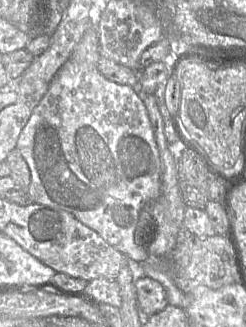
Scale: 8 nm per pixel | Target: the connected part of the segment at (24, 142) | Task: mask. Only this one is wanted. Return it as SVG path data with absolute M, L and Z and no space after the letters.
M90 21L90 27L32 111L19 134L16 149L28 165L30 185L27 193L34 203L71 213L129 260L142 262L149 255L136 243L134 232L142 207L160 194L162 165L159 150L143 95L137 87L106 79L97 69L100 57L98 26L91 26Z

